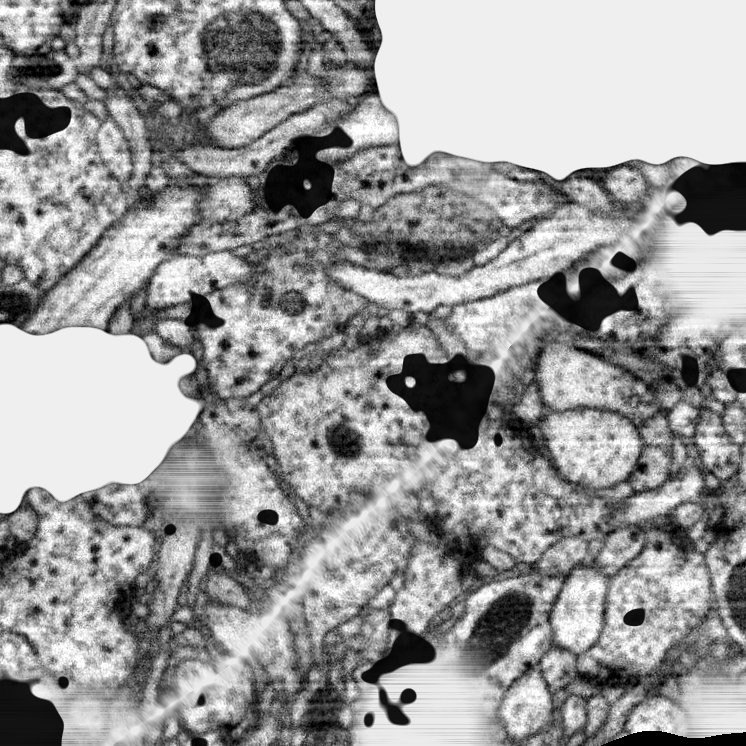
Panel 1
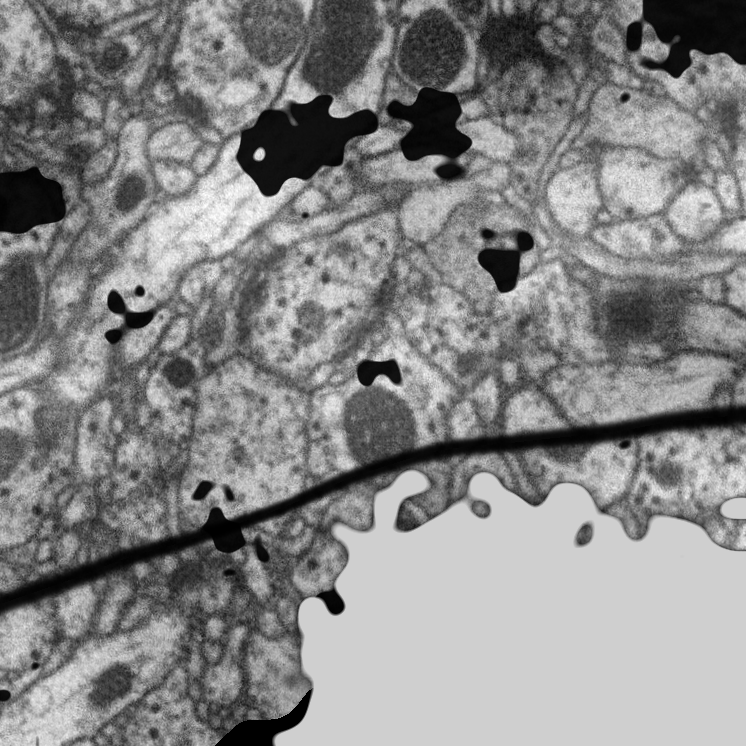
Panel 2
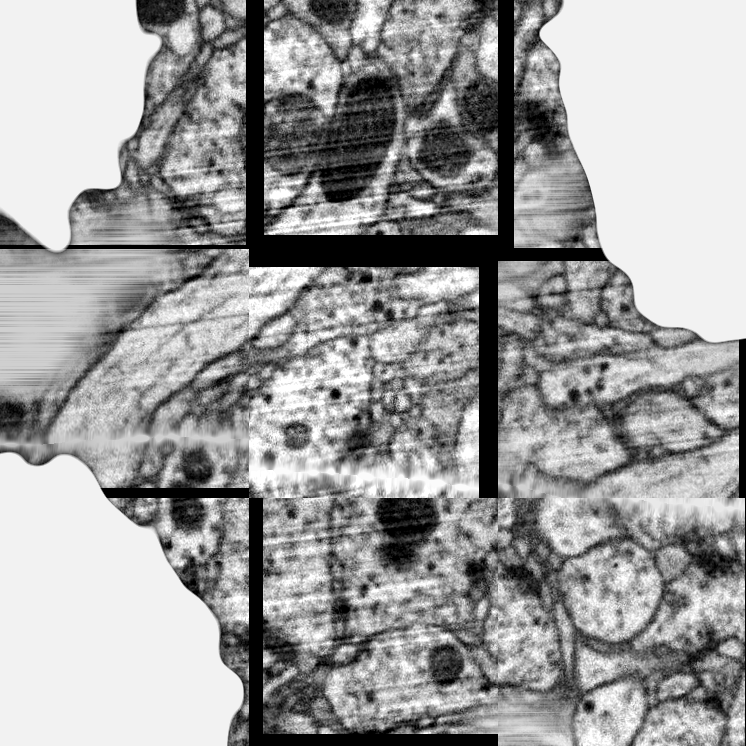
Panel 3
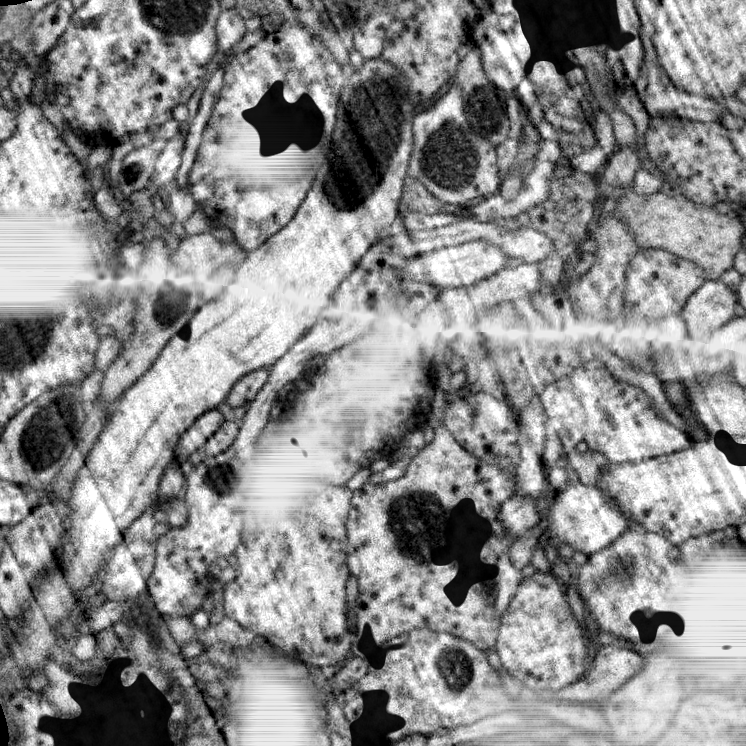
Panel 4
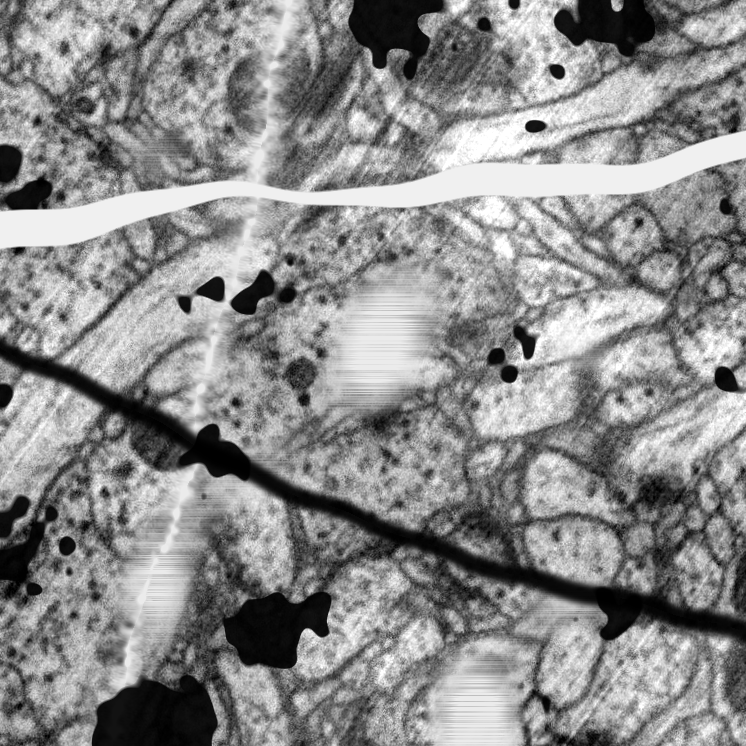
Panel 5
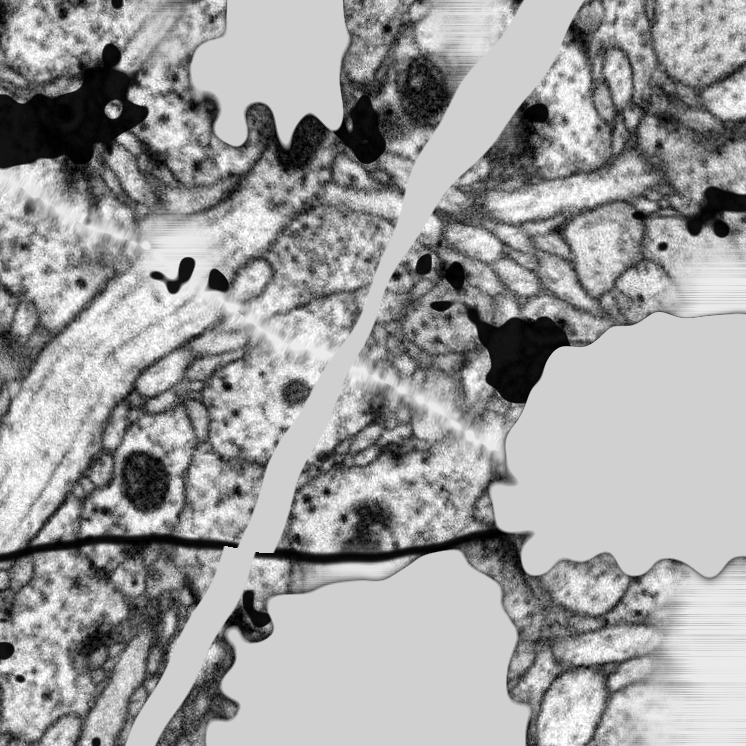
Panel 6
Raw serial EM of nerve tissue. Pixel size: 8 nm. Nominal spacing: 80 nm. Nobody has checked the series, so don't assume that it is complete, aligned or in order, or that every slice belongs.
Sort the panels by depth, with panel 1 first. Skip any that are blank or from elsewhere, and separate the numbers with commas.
1, 5, 6, 3, 4, 2

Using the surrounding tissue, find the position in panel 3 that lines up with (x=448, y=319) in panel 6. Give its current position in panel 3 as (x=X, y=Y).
(x=446, y=355)

